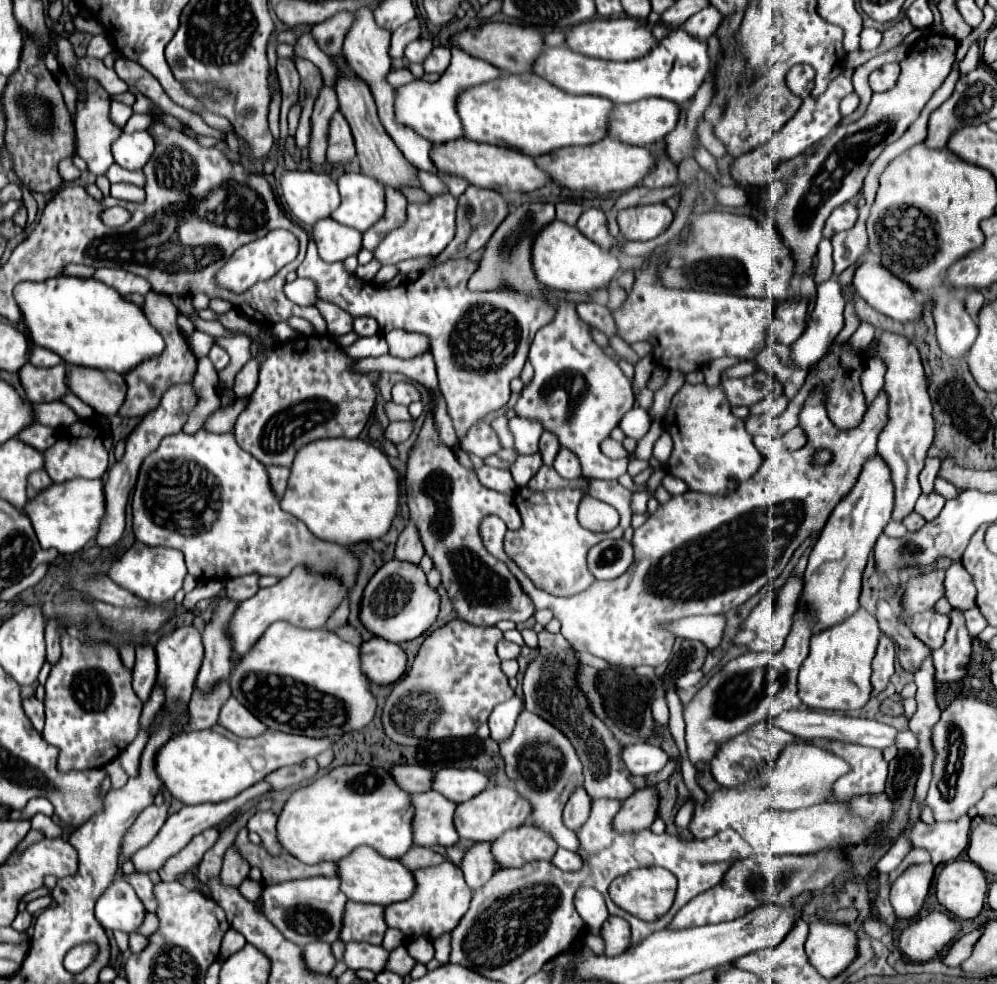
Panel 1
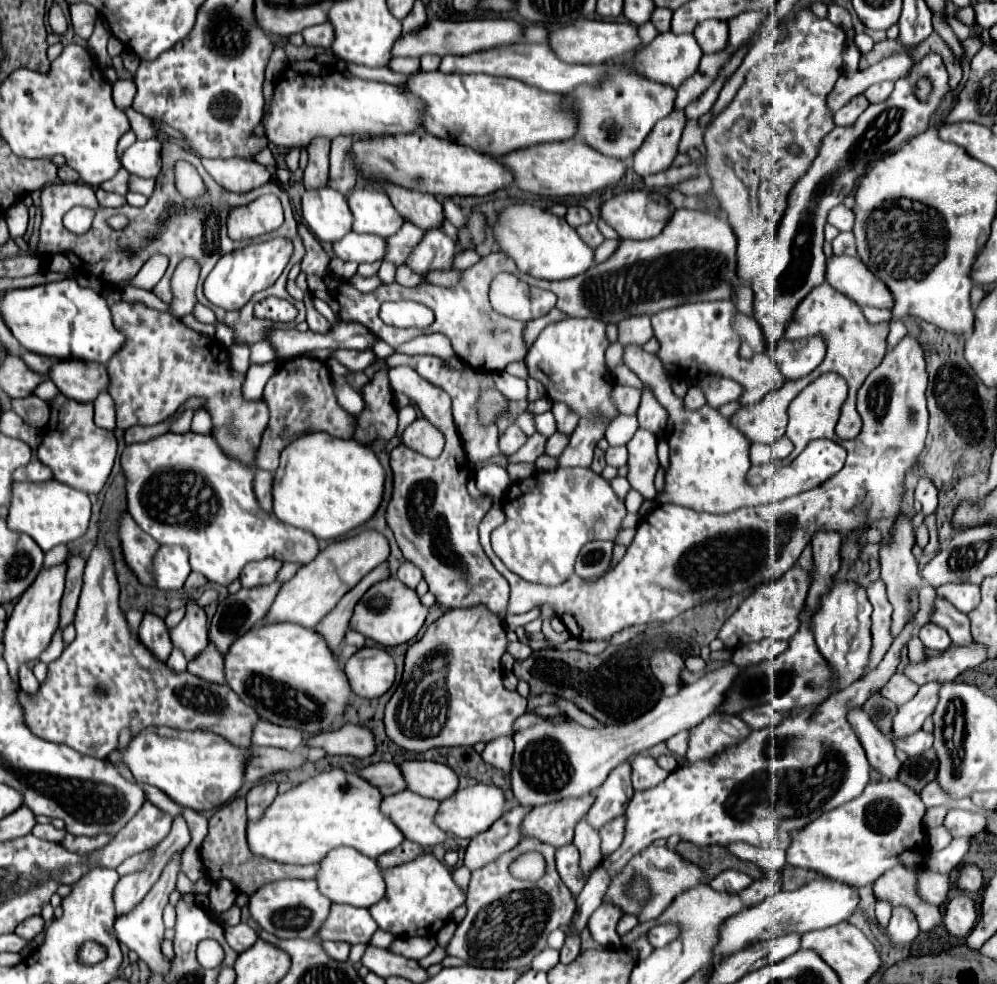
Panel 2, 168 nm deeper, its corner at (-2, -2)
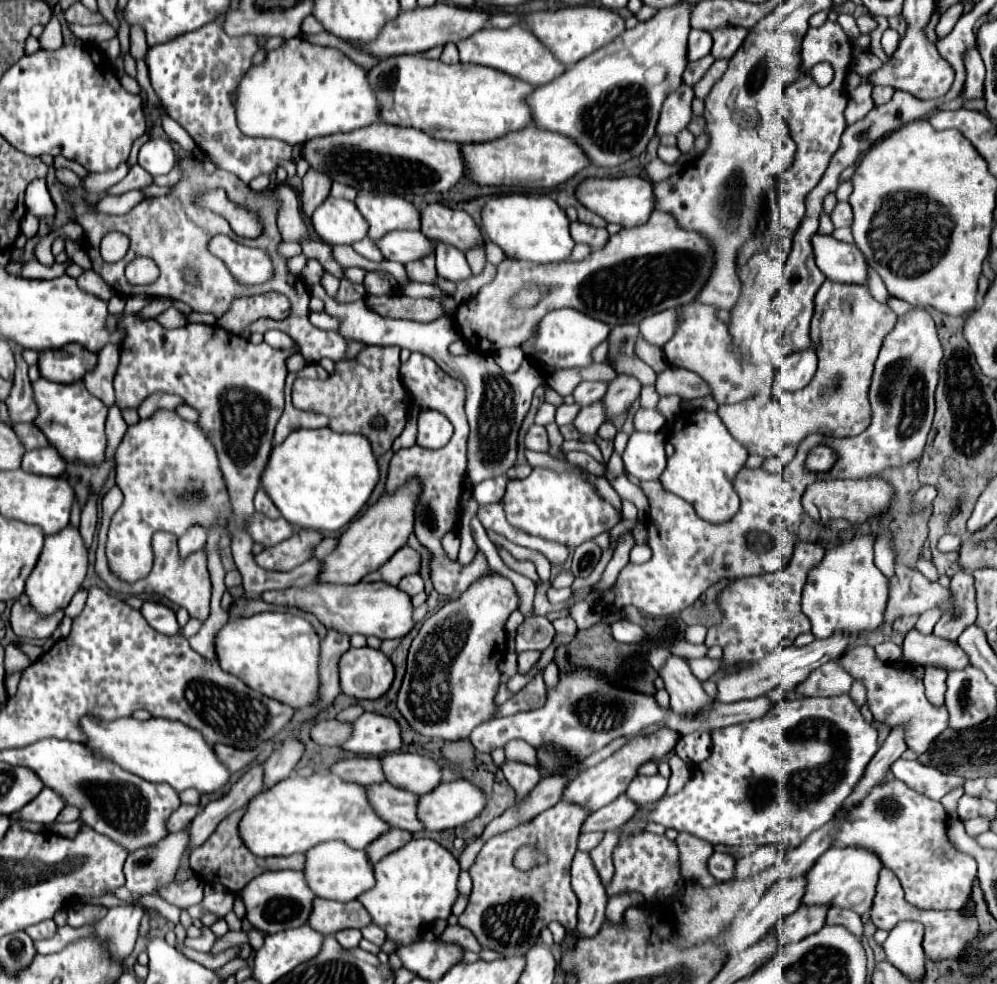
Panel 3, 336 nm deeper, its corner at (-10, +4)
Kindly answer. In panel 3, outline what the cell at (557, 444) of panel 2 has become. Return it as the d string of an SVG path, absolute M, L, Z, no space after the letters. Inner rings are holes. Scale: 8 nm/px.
M597 400L597 404L585 406L573 424L583 436L595 436L599 426L603 424L603 420L605 420L605 404L601 404L601 400Z

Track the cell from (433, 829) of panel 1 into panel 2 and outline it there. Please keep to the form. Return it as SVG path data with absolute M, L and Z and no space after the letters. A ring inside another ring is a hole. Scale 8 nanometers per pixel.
M403 790L393 796L385 796L381 810L395 822L407 840L421 846L437 846L447 840L447 834L435 826L433 818L439 810L439 802Z

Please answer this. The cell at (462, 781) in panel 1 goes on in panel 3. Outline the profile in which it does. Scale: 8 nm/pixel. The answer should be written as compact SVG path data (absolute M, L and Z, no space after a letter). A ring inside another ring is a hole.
M393 752L381 756L379 760L389 784L417 796L431 792L441 782L441 766L431 758L411 752Z

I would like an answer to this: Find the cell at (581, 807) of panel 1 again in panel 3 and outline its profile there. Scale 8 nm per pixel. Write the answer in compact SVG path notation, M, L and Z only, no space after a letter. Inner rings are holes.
M577 852L573 858L571 888L579 900L577 930L581 938L595 936L605 920L607 894L587 852Z

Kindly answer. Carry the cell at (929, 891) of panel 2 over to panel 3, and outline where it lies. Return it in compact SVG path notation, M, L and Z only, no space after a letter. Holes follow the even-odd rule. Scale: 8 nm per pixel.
M889 780L875 786L869 796L859 806L855 806L845 820L839 822L839 832L835 834L833 846L861 846L875 852L881 858L883 866L897 874L905 890L905 898L913 906L923 910L961 910L971 900L971 888L977 876L977 862L969 854L963 854L955 848L955 844L947 836L947 830L947 812L943 810L941 802L921 796L901 780Z

